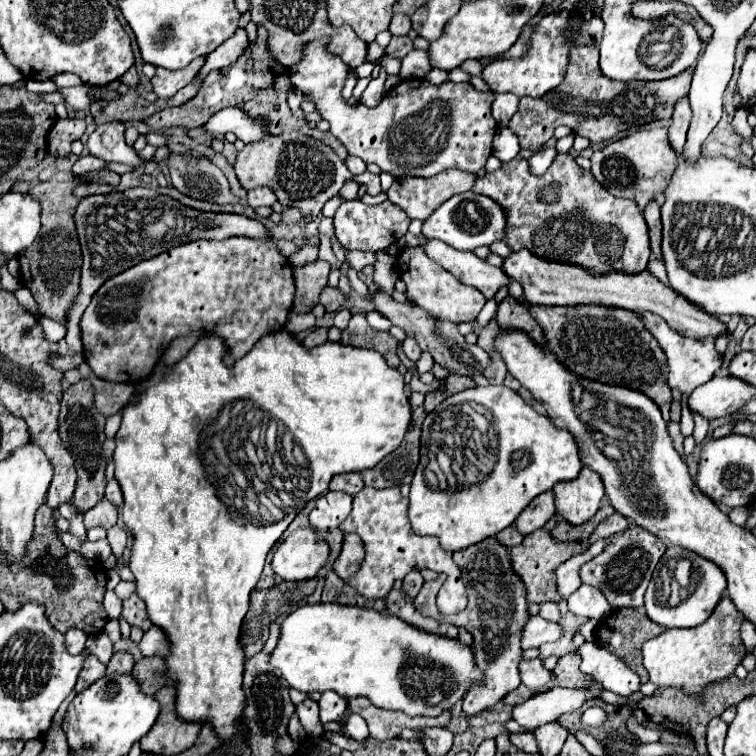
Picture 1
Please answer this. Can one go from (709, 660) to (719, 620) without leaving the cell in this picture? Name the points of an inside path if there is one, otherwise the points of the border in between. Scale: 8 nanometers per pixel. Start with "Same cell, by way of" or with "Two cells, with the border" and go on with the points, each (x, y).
Same cell, by way of (710, 640)

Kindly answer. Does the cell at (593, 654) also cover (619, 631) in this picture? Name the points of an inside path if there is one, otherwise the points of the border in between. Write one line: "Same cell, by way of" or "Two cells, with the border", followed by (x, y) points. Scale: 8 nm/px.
Two cells, with the border (597, 642), (604, 649), (616, 654), (616, 657), (627, 663), (630, 669), (633, 669), (640, 676), (642, 684)

